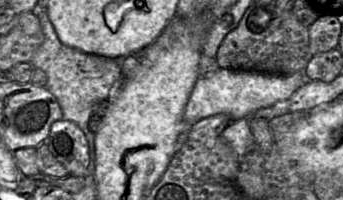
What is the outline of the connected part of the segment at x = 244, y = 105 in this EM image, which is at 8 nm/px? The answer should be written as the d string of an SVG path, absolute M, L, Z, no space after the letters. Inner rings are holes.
M220 69L211 77L199 76L184 110L184 121L195 124L216 114L226 114L231 120L248 118L257 110L288 99L307 80L303 72L264 74L253 71Z

